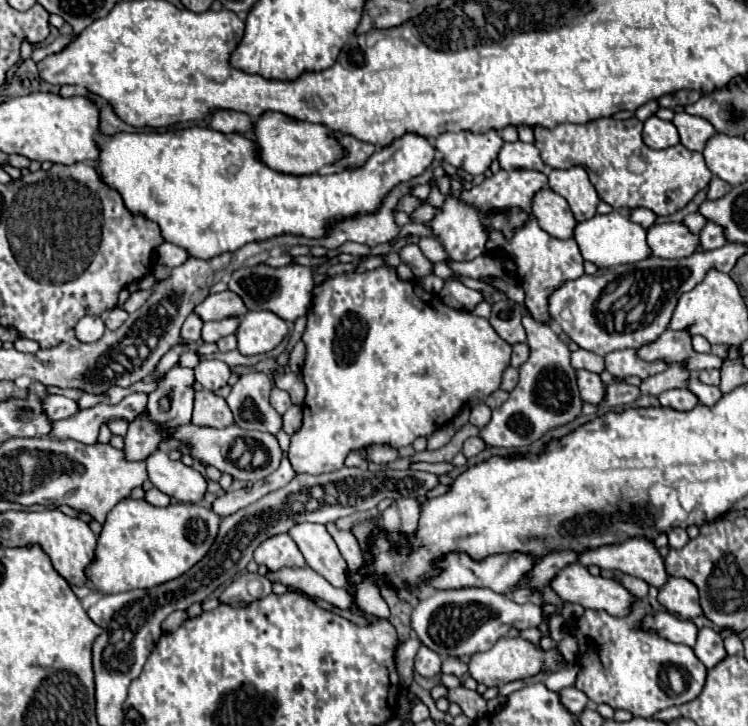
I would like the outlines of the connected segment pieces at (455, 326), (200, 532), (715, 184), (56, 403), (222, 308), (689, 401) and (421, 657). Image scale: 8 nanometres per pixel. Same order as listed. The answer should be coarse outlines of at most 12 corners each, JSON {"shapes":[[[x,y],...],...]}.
{"shapes":[[[393,266],[317,274],[297,474],[447,426],[511,362]],[[121,500],[87,568],[99,592],[153,588],[207,554],[221,518]],[[713,178],[707,198],[723,198],[731,190],[731,184],[721,178]],[[47,396],[45,406],[51,420],[71,418],[81,410],[67,396]],[[235,292],[207,296],[195,308],[203,322],[247,312]],[[665,390],[661,406],[693,410],[699,404],[691,390]],[[421,646],[415,670],[425,678],[441,672],[441,656]]]}

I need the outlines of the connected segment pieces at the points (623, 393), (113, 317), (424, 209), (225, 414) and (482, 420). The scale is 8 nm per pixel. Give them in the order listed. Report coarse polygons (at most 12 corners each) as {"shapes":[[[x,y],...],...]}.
{"shapes":[[[625,382],[605,386],[607,406],[635,402],[639,386]],[[113,308],[105,314],[109,330],[119,328],[127,320],[127,312]],[[425,204],[413,212],[415,222],[431,222],[439,208]],[[209,390],[195,392],[191,422],[223,428],[233,424],[227,402]],[[485,402],[471,410],[469,422],[477,428],[487,426],[491,408]]]}

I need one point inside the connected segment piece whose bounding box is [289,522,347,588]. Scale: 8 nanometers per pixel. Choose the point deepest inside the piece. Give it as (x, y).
(316, 544)

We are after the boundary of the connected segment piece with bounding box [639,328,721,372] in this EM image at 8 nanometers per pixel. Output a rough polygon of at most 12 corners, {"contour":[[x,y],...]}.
{"contour":[[667,328],[639,348],[639,358],[687,362],[691,372],[719,368],[721,358],[697,354],[687,332]]}

